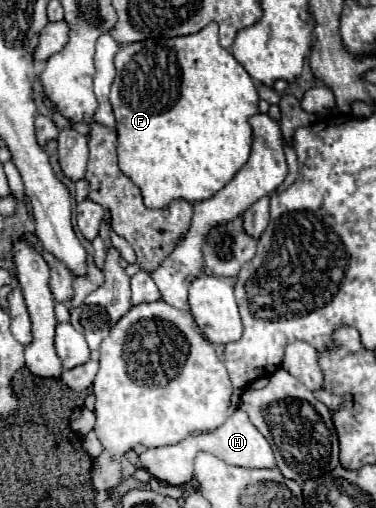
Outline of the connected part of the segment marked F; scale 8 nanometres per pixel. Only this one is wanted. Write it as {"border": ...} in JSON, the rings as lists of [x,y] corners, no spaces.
{"border":[[[211,22],[209,26],[205,26],[201,32],[197,34],[189,34],[189,36],[179,36],[179,38],[167,38],[167,40],[145,40],[145,42],[135,42],[135,44],[127,44],[121,46],[121,50],[115,56],[115,68],[117,68],[117,76],[113,80],[111,86],[111,94],[109,94],[109,102],[113,106],[113,114],[115,114],[115,130],[117,136],[121,136],[121,142],[117,146],[117,154],[119,154],[119,168],[133,180],[133,184],[141,190],[143,194],[143,202],[147,208],[165,208],[169,206],[173,200],[187,200],[191,204],[207,200],[211,196],[215,196],[237,172],[239,168],[247,162],[249,152],[251,152],[251,126],[249,126],[249,116],[257,114],[257,88],[251,80],[251,76],[245,72],[245,68],[225,50],[219,46],[219,36],[217,36],[217,24]]]}

